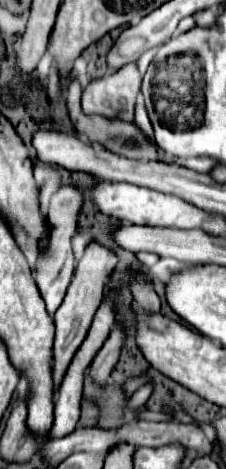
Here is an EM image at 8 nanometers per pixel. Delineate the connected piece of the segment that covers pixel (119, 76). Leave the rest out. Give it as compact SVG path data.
M136 63L94 79L82 91L82 111L88 115L98 113L106 117L126 117L126 121L132 121L140 81L142 75L138 73Z

